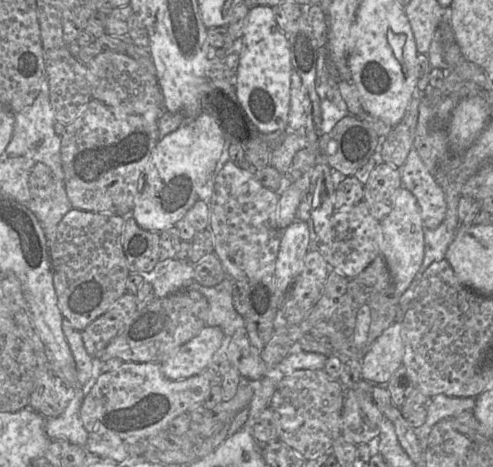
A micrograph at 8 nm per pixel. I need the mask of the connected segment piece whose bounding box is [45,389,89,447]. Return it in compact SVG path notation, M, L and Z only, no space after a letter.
M76 389L76 394L65 410L56 417L45 417L45 432L51 440L68 441L85 447L89 434L80 418L80 409L85 389Z

